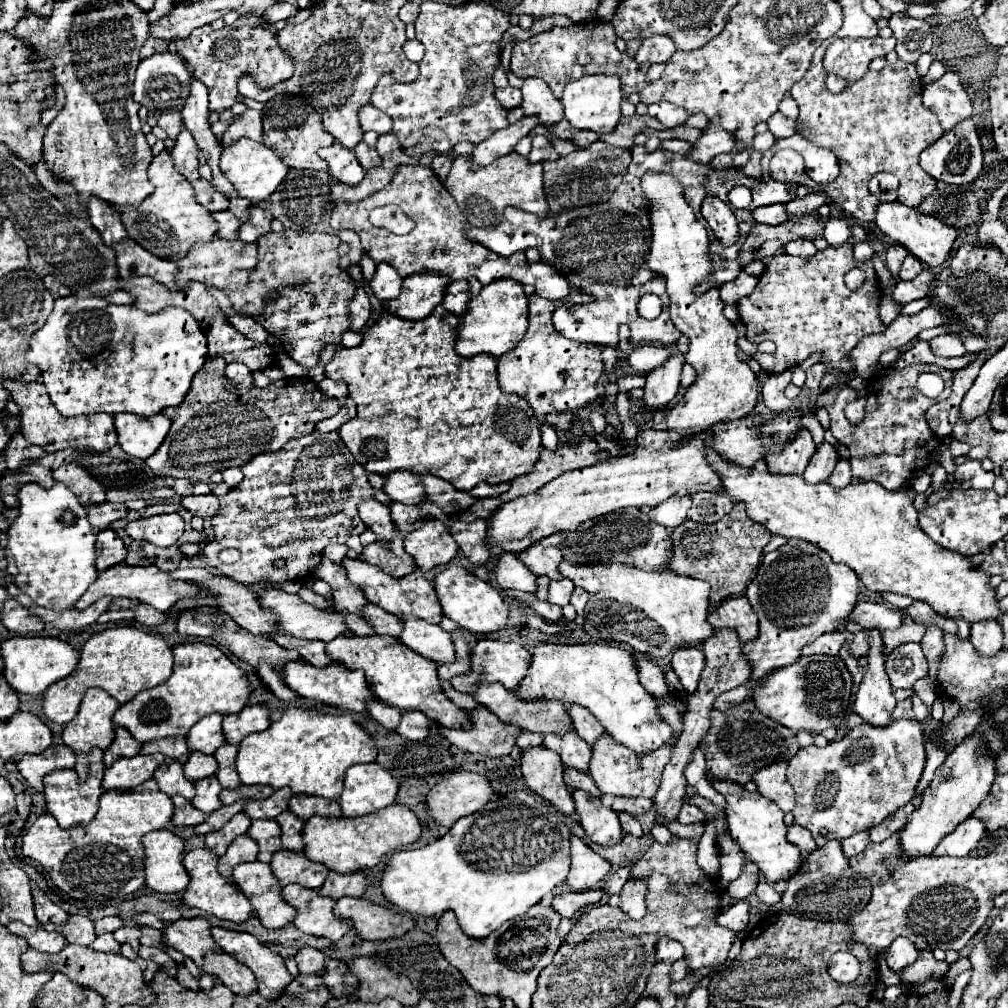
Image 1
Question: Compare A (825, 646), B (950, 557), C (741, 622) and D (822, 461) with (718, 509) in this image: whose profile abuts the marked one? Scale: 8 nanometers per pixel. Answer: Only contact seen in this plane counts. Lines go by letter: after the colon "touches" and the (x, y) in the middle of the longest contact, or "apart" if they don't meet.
A: apart
B: touches (728, 495)
C: apart
D: apart

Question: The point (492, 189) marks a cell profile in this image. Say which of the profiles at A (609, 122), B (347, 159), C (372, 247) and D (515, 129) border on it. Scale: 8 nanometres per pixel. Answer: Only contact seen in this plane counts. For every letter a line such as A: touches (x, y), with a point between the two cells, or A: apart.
A: apart
B: apart
C: touches (455, 202)
D: touches (489, 163)

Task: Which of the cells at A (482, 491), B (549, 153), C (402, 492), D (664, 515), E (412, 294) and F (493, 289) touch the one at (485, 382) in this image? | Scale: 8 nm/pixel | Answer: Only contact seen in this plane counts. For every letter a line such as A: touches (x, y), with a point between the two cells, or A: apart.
A: touches (489, 483)
B: apart
C: touches (403, 470)
D: apart
E: touches (411, 320)
F: touches (467, 357)

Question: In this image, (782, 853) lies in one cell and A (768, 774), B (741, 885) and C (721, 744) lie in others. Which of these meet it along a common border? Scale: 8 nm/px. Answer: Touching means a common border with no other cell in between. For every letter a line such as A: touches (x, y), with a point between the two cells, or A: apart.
A: touches (771, 801)
B: touches (754, 863)
C: touches (728, 779)

